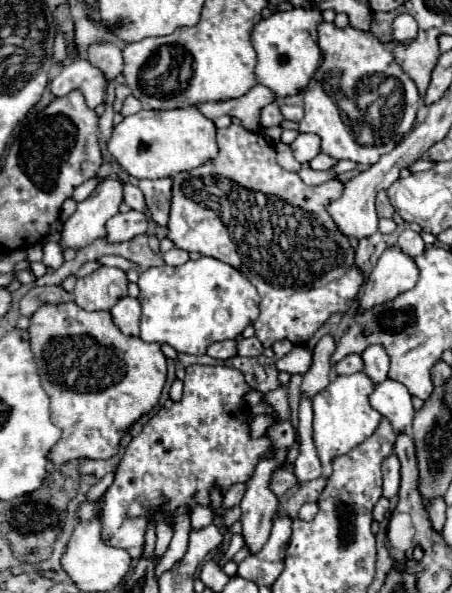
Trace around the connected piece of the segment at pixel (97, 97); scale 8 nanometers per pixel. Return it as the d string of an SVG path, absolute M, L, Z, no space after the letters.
M75 59L61 69L61 73L49 83L49 89L55 97L79 89L85 95L89 109L95 109L105 99L105 77L101 77L101 71L93 69L89 61Z

